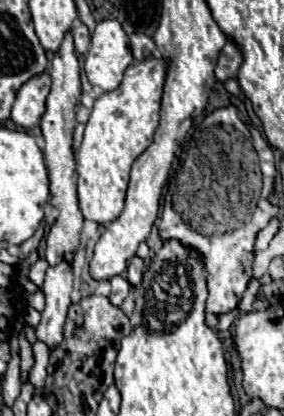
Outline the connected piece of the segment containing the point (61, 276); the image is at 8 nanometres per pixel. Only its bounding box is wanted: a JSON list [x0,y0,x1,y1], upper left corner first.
[35,262,73,352]

